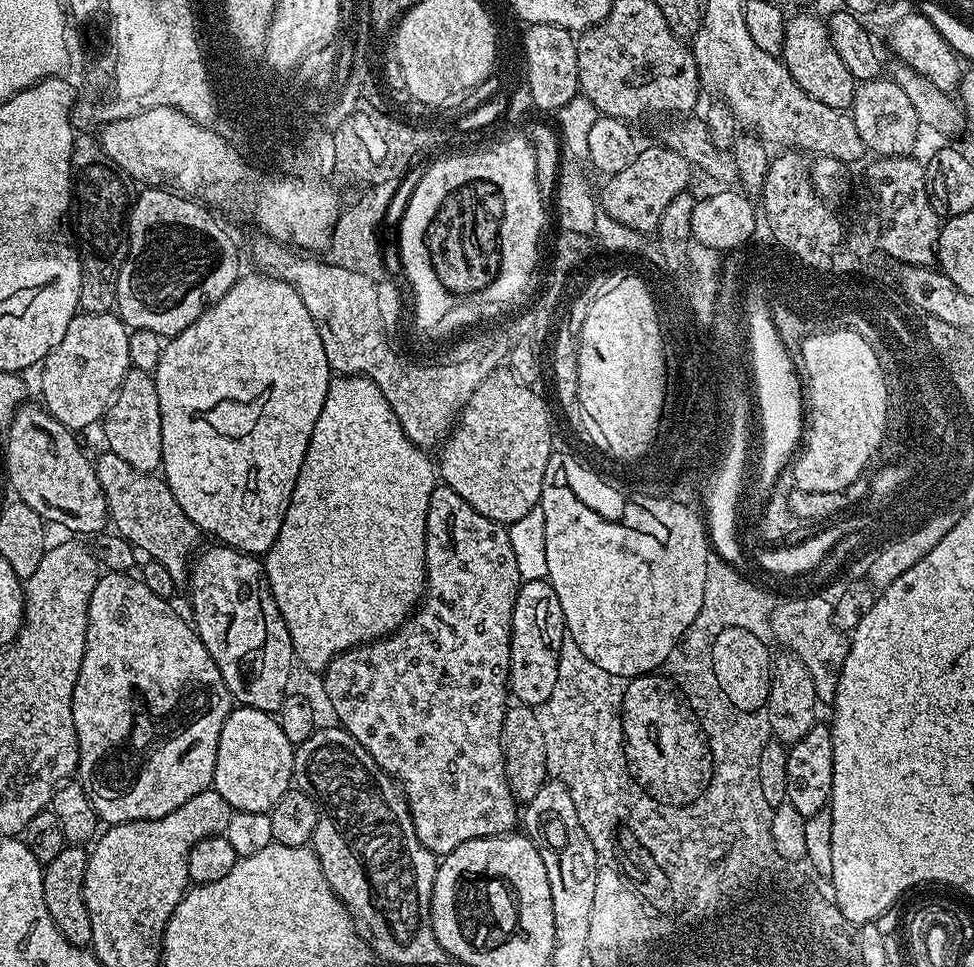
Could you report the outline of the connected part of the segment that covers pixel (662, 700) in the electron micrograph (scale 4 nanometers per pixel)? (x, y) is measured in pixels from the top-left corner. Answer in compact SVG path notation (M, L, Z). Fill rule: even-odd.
M640 678L631 684L628 700L624 728L628 727L628 756L632 768L636 768L636 776L652 788L655 800L688 804L704 788L704 780L708 780L710 759L704 756L704 740L692 720L690 708L658 678Z

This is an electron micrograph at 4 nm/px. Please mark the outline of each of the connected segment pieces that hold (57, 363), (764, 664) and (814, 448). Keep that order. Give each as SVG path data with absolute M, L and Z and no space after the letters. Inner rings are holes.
M81 311L66 326L66 334L62 342L50 350L50 354L39 365L40 396L43 407L62 426L71 430L88 428L91 424L99 425L103 421L104 413L112 405L112 399L122 386L122 378L126 378L130 362L130 342L128 341L129 327L120 319L119 315L112 312L86 312Z
M727 628L718 634L712 644L712 665L714 678L718 678L718 685L734 707L742 713L757 713L768 703L770 686L772 685L773 653L769 645L760 641L746 629Z
M847 333L817 336L808 341L804 354L807 356L808 370L813 381L806 387L806 408L810 415L806 420L806 439L802 444L802 454L796 456L800 462L798 472L804 488L831 489L838 494L842 486L856 476L860 465L864 464L880 438L884 418L884 386L872 352L857 336Z

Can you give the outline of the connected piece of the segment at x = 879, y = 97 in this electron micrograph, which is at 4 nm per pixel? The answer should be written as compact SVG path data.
M877 78L857 83L856 96L852 99L850 115L865 149L877 157L912 156L915 153L916 139L922 133L918 114L914 114L906 92L895 84L891 78Z

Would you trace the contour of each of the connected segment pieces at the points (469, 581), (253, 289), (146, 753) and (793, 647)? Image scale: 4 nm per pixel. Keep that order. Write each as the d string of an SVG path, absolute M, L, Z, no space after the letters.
M447 486L433 487L430 494L430 506L426 514L426 558L424 559L424 595L413 611L412 615L400 625L396 631L391 632L389 636L382 636L378 640L371 640L369 644L358 644L355 648L347 648L342 654L333 656L328 661L327 668L322 673L324 679L324 692L328 695L328 704L332 707L332 712L336 715L335 723L339 727L344 728L358 742L362 742L362 746L366 746L366 754L370 754L370 758L374 758L374 762L378 762L378 766L382 766L382 770L387 776L392 777L397 785L402 789L405 800L408 801L408 809L412 815L414 822L414 834L418 834L418 842L422 842L422 846L426 846L426 850L430 850L438 858L448 856L458 846L462 846L462 842L470 842L474 838L486 838L487 836L502 836L513 831L512 828L518 824L518 801L512 795L508 779L504 773L504 755L502 754L502 718L504 712L510 707L510 693L508 690L508 667L510 666L510 638L512 637L512 615L514 614L514 602L516 595L522 583L518 570L518 562L515 561L514 549L510 546L510 538L508 537L508 529L503 524L494 522L490 518L486 518L482 514L478 514L478 510L474 510L474 506L470 506L470 502L466 502L466 498L462 498L462 494L454 494L454 490L450 490Z
M241 275L218 302L210 305L193 324L186 326L186 330L171 337L162 350L162 358L158 358L154 375L158 386L158 410L162 414L162 479L170 486L174 498L178 498L178 506L182 506L186 518L190 518L201 533L208 535L209 532L213 541L240 552L263 554L274 546L274 538L278 538L278 530L282 530L282 518L286 518L298 482L298 470L302 470L310 434L314 434L314 422L318 422L318 414L322 414L322 402L326 402L326 390L334 373L326 362L326 349L322 347L322 338L318 338L318 326L314 326L314 318L310 318L310 310L306 310L306 302L302 302L298 290L276 276L255 275Z
M105 571L101 575L98 586L94 586L94 594L90 594L90 610L86 626L86 650L82 654L82 670L78 670L78 682L74 686L72 709L74 710L74 730L78 738L78 754L80 767L78 780L88 792L97 816L105 825L125 824L131 820L153 820L162 818L178 806L190 802L194 794L202 794L212 788L214 778L214 762L218 758L218 738L222 734L222 726L232 713L234 701L218 666L214 666L214 658L210 658L210 650L202 646L202 638L198 638L195 627L187 619L184 620L171 607L169 601L158 598L158 594L150 591L143 579L123 572Z
M820 600L786 604L776 613L775 627L779 635L779 647L797 656L801 664L808 667L810 678L814 678L817 701L824 706L831 705L838 690L838 677L842 674L849 646L832 630L827 604L821 603Z

